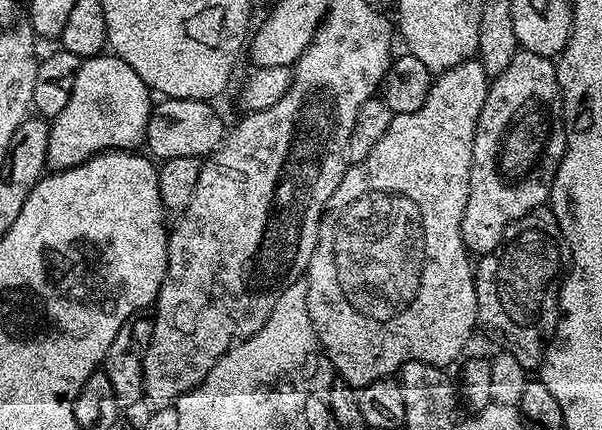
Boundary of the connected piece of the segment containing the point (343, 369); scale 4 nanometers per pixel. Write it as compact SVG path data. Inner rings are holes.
M475 58L459 62L459 66L451 66L451 70L440 73L429 87L427 102L423 102L423 106L419 106L419 110L411 114L394 115L391 126L387 126L387 134L379 138L375 150L371 150L371 154L367 154L363 162L349 164L346 167L339 186L335 186L335 194L331 194L331 198L325 203L325 213L321 216L315 250L311 254L309 270L303 277L307 286L307 314L313 323L317 340L333 366L334 373L340 379L342 376L350 384L350 389L356 390L376 380L392 377L404 364L412 360L446 366L445 364L451 363L468 346L473 331L478 331L475 268L471 260L469 264L471 256L463 242L461 227L471 182L473 139L490 83L491 77Z

